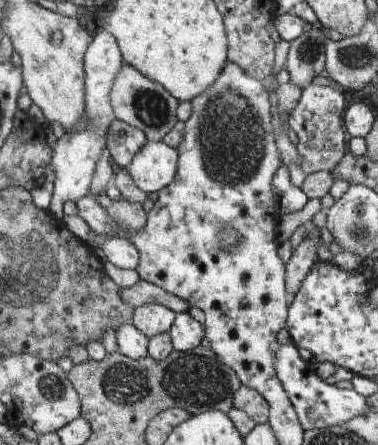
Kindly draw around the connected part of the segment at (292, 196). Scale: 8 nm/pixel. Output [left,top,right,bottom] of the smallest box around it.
[272,162,309,214]

